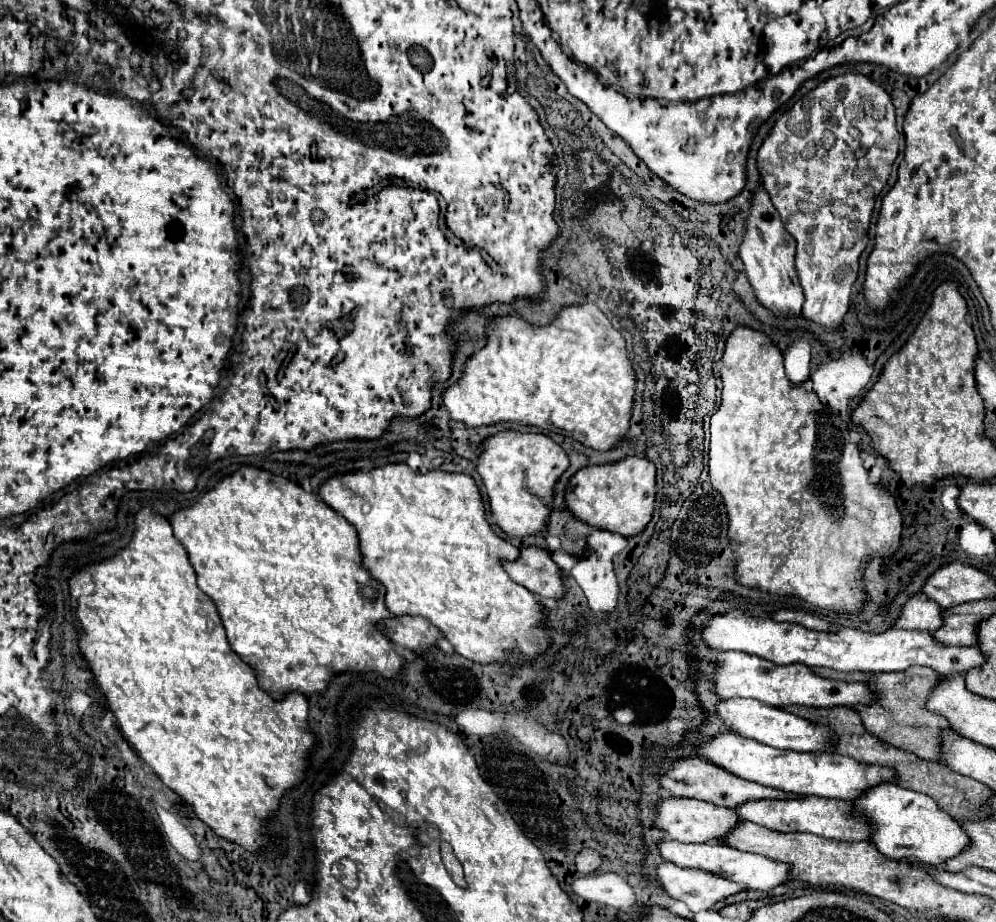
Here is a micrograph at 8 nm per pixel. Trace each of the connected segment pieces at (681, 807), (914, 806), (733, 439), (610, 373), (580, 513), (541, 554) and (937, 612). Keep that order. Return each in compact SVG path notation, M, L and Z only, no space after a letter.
M676 796L660 800L654 816L656 816L656 828L664 830L664 834L670 840L696 842L696 844L722 842L742 820L738 812L732 812L730 808L720 808L714 804L704 804L702 800L688 800L688 798L676 798Z
M882 784L878 788L870 788L856 802L856 812L866 814L872 824L870 840L878 846L878 850L890 858L906 858L920 860L926 864L942 864L968 848L970 838L962 830L962 826L944 812L936 800L922 792L906 790L894 784Z
M738 326L728 342L722 356L722 404L718 412L710 418L710 482L712 488L722 496L728 512L728 540L732 542L730 548L736 556L736 582L748 588L758 588L760 592L770 592L776 596L796 596L808 604L814 604L818 608L836 612L836 614L858 614L868 598L864 574L862 570L872 558L894 558L900 546L900 530L902 530L902 518L898 514L898 508L890 494L882 486L872 486L868 482L868 470L862 464L860 450L850 442L850 432L846 424L842 422L840 414L832 412L828 406L824 406L818 396L812 390L812 382L806 380L802 386L794 388L786 374L784 374L784 356L782 352L762 334L744 326Z
M596 304L568 306L560 312L560 318L556 318L554 324L542 328L516 316L496 318L488 324L488 332L488 344L468 360L460 382L442 392L444 406L452 420L462 422L468 428L488 424L536 426L574 438L600 452L612 450L620 444L630 428L636 372L630 364L624 336L614 330Z
M624 458L614 464L588 466L570 478L566 504L578 520L592 528L616 532L624 538L640 534L654 514L656 500L656 468L646 458Z
M522 548L520 558L516 562L506 562L504 568L514 582L542 598L560 600L566 594L558 564L542 548Z
M926 594L914 596L906 606L902 616L896 620L894 628L904 630L928 630L934 632L944 624L942 606L930 600Z

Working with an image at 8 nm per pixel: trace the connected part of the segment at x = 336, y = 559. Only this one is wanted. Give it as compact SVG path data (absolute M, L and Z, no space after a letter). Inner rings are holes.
M242 466L234 476L228 476L222 482L218 482L214 486L214 490L204 494L192 508L174 512L168 520L174 528L174 536L184 544L184 548L190 556L190 562L198 574L198 586L214 600L214 604L218 608L218 614L226 628L232 650L240 658L244 658L244 662L256 672L260 688L264 692L268 692L274 700L282 700L290 692L298 692L302 696L324 694L324 690L332 682L332 676L344 674L344 672L376 672L382 678L394 678L402 670L404 658L394 650L394 646L390 646L390 638L376 628L378 622L382 622L386 618L394 618L394 614L384 604L386 590L378 580L372 580L372 574L368 570L364 570L364 566L362 566L362 554L360 554L356 528L346 518L342 518L338 512L334 512L328 504L318 500L318 496L302 490L300 486L292 484L290 480L286 480L282 476L270 474L266 470L258 470L254 466ZM372 584L378 590L378 596L374 600L362 598L360 590L364 586L372 586Z

